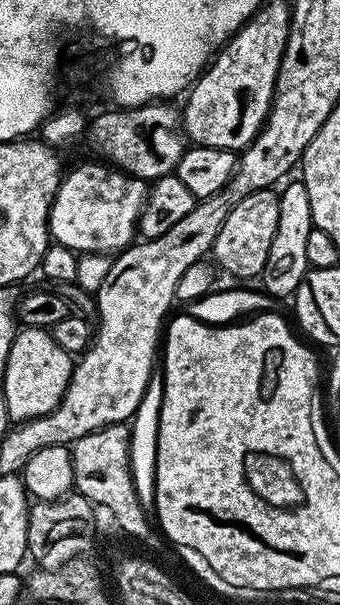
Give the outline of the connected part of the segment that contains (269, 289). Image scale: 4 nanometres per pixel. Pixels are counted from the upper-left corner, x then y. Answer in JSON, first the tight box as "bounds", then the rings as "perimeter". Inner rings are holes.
{"bounds":[261,180,313,299],"perimeter":[[[288,180],[282,186],[279,193],[277,235],[273,235],[273,243],[269,247],[269,259],[265,259],[265,267],[261,274],[261,282],[263,281],[264,285],[262,288],[275,299],[278,297],[290,298],[294,295],[309,268],[307,249],[309,231],[313,228],[313,215],[309,207],[309,191],[305,191],[302,180],[290,181]]]}

